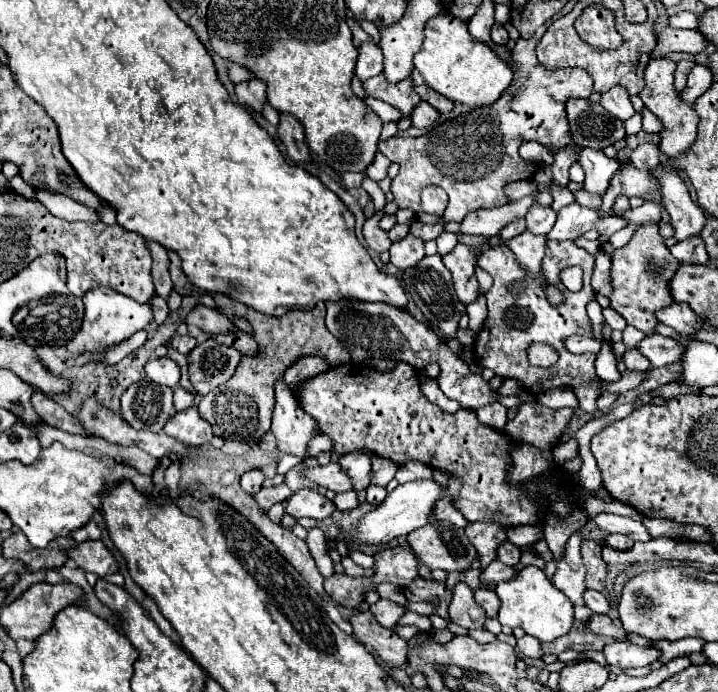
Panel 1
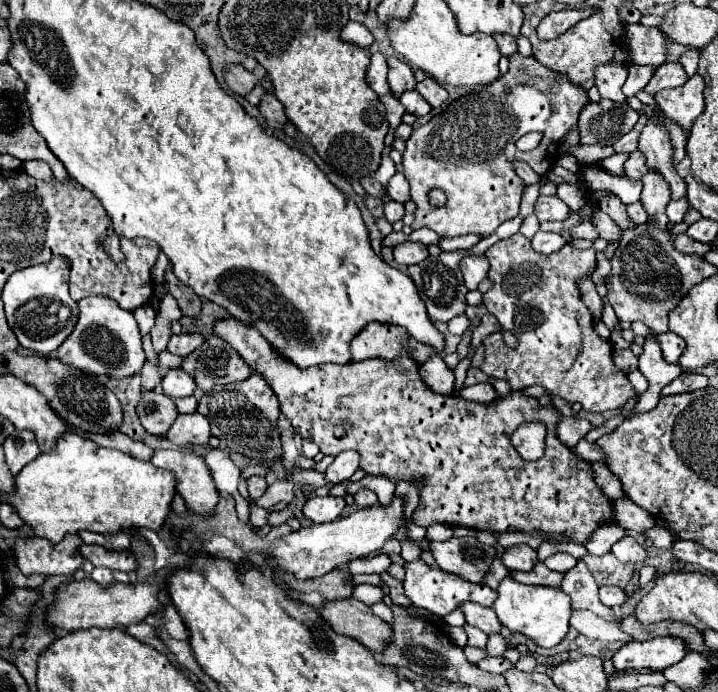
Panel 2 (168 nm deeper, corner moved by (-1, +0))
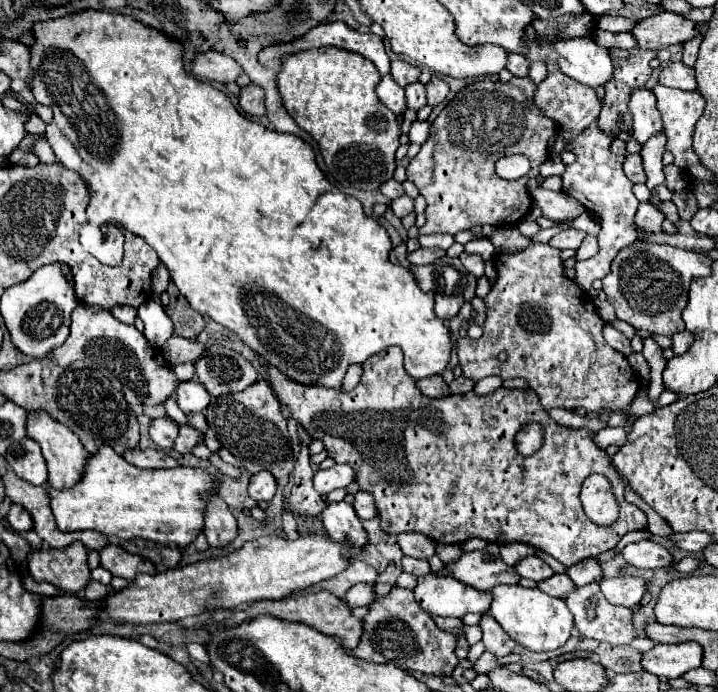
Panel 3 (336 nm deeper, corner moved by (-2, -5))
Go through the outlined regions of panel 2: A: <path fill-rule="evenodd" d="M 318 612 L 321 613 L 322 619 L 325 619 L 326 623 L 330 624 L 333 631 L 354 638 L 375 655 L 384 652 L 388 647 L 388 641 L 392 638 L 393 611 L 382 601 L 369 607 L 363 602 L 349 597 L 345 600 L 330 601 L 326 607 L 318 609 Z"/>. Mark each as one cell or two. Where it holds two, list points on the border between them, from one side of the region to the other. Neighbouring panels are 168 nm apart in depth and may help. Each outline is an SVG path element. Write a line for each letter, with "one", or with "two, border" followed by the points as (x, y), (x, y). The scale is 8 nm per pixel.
A: two, border (371, 607), (370, 609), (375, 614), (390, 625)

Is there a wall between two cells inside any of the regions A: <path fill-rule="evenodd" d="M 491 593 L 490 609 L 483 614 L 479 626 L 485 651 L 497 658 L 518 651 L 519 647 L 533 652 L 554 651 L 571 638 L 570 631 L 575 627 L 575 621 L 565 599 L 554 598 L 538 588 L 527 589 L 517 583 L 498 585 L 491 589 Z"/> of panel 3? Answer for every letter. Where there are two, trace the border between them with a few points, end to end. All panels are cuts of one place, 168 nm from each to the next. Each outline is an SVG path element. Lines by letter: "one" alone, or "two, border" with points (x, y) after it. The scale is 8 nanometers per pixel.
A: two, border (487, 611), (504, 629), (519, 646)

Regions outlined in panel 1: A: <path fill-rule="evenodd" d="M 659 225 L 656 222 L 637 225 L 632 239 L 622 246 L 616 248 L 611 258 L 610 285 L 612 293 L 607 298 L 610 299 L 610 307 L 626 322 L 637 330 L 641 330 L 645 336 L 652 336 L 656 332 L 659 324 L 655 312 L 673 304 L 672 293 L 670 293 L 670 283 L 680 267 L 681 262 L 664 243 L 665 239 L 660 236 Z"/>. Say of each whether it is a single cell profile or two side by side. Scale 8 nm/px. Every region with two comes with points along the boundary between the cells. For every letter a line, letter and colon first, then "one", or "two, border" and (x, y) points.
A: one

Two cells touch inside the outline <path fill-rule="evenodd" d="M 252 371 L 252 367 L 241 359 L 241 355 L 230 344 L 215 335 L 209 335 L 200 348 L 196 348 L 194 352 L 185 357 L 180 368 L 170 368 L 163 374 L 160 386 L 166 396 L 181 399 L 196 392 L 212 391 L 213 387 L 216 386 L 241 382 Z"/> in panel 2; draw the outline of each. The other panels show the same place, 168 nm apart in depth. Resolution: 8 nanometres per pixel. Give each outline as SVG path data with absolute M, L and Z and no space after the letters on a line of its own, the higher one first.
M206 337L200 348L186 356L180 366L198 386L197 392L206 393L213 387L245 380L253 371L241 355L221 338Z
M181 367L170 368L162 378L161 390L170 398L181 399L197 392L195 381Z

